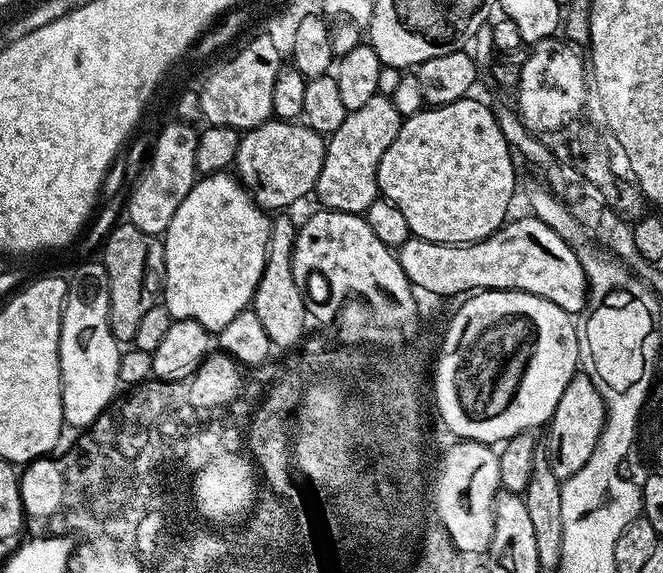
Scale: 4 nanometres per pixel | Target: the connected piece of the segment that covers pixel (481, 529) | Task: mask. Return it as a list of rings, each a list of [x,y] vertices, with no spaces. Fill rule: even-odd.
[[[476,440],[452,442],[436,468],[436,481],[430,484],[430,500],[436,503],[439,526],[451,536],[461,554],[487,553],[494,534],[496,497],[501,491],[498,455],[489,445]]]

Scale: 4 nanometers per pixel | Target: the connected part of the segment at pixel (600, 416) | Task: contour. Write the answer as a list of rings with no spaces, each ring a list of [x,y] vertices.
[[[577,374],[573,376],[546,428],[546,433],[548,432],[548,449],[546,449],[548,465],[550,470],[554,470],[554,474],[560,481],[570,479],[575,472],[582,470],[582,466],[586,466],[604,429],[605,415],[604,399],[598,394],[591,375]]]

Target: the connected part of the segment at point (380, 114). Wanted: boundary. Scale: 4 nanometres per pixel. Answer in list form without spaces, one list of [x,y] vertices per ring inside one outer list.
[[[377,94],[370,98],[370,102],[366,102],[366,106],[358,106],[358,110],[348,113],[342,126],[338,126],[338,130],[334,130],[327,137],[325,164],[314,189],[314,196],[324,203],[321,205],[325,209],[364,214],[380,196],[378,166],[390,142],[398,138],[402,123],[402,115],[396,109],[396,102],[391,96]]]

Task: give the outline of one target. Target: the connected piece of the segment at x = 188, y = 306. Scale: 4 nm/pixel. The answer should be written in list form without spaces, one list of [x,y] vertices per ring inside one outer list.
[[[221,171],[197,179],[196,183],[192,185],[190,194],[186,194],[182,206],[178,206],[174,218],[170,218],[170,226],[162,234],[164,242],[164,287],[162,289],[162,303],[164,307],[168,309],[168,313],[178,320],[193,320],[194,322],[198,322],[202,327],[207,328],[209,333],[219,334],[222,330],[222,326],[226,326],[226,322],[238,318],[238,314],[245,311],[245,309],[251,305],[254,294],[256,293],[256,287],[262,278],[264,267],[266,266],[266,258],[268,257],[268,235],[271,229],[269,213],[261,210],[258,205],[252,201],[244,185],[240,183],[235,175],[229,174],[227,171]]]

